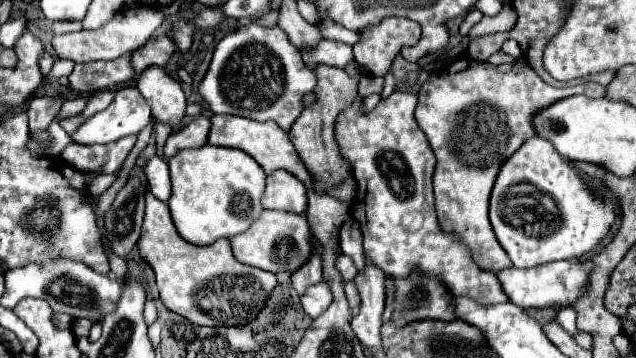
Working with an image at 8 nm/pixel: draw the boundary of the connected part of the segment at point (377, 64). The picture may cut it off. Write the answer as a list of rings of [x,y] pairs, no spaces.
[[[384,18],[372,28],[360,32],[360,40],[354,44],[354,60],[370,72],[370,76],[386,76],[394,64],[394,58],[400,54],[402,46],[412,46],[420,40],[420,24],[408,18]]]

